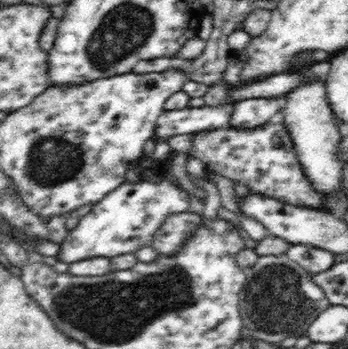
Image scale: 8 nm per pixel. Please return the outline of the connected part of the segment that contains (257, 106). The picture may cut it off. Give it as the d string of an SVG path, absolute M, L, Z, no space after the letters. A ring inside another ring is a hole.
M250 98L236 102L233 104L234 113L230 123L220 130L228 130L228 128L250 130L268 124L277 112L281 112L282 105L283 101L276 98Z

